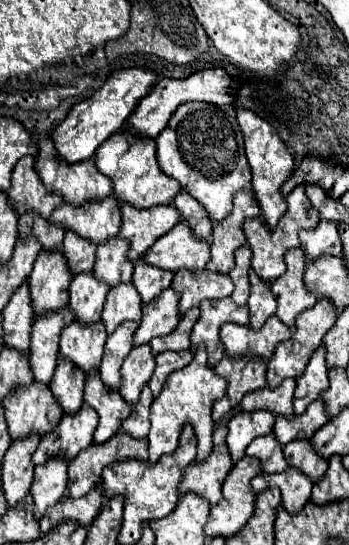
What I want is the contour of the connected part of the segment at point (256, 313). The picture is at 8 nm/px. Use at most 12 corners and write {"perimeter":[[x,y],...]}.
{"perimeter":[[253,269],[249,311],[251,325],[259,329],[275,315],[277,301],[271,283]]}

